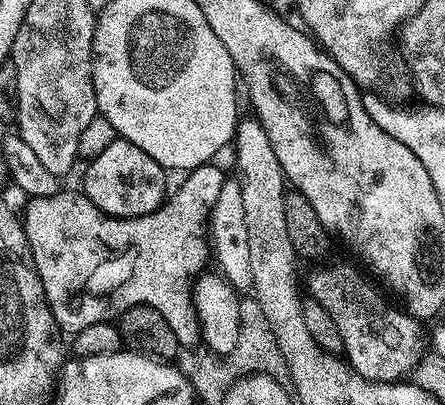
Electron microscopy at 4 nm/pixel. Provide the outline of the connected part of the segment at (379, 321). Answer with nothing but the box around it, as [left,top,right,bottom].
[309,264,427,384]

